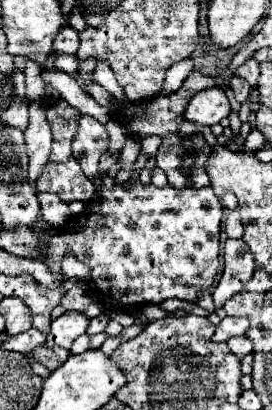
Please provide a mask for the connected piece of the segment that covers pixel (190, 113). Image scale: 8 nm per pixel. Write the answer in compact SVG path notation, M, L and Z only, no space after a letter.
M208 87L196 93L186 105L184 119L204 127L212 127L230 115L230 103L220 87Z

